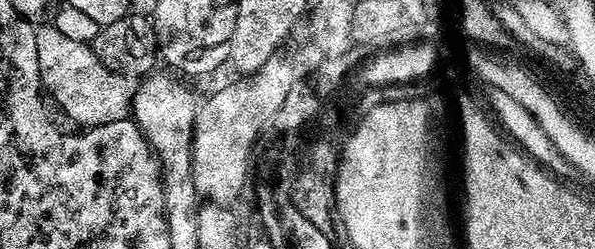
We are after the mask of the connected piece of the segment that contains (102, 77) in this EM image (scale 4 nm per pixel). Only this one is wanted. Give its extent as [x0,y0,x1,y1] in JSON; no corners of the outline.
[37,24,134,127]

